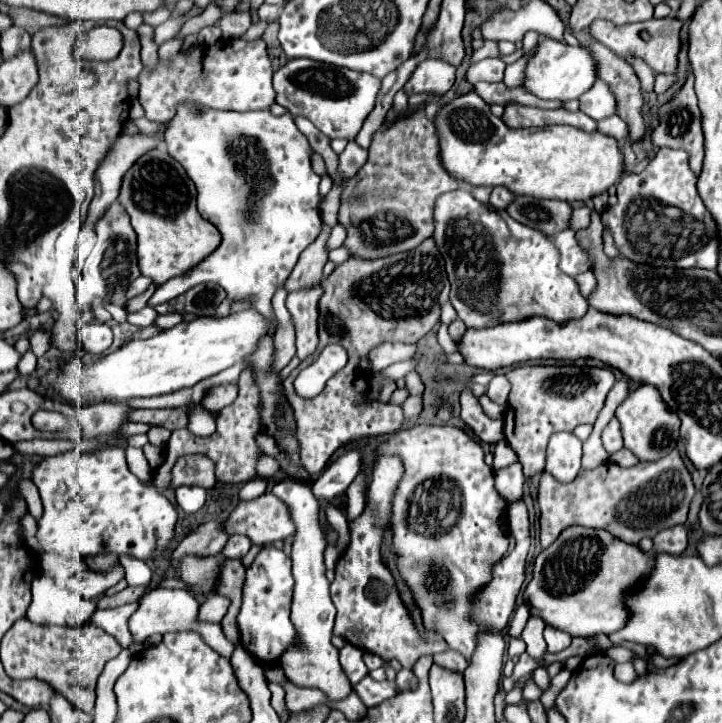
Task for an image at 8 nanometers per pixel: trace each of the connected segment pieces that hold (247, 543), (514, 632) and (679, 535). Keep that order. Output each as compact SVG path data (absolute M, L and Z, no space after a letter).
M229 536L225 548L223 548L223 556L225 558L243 558L251 548L251 540L247 540L247 536Z
M527 604L517 606L517 610L515 610L515 614L513 614L511 622L509 622L507 634L513 636L513 638L519 638L521 632L523 632L523 628L525 628L525 624L527 624L527 618L529 618L529 606Z
M685 526L667 528L653 538L653 550L663 552L663 554L671 554L671 556L683 554L687 544L689 544L689 538L687 538Z

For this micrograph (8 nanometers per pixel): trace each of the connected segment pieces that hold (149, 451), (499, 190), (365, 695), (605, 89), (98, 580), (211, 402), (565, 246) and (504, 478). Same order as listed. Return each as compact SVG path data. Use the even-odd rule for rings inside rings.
M147 444L147 446L143 448L143 452L145 452L145 458L147 458L147 462L149 462L149 466L151 466L153 470L157 470L157 468L163 464L163 456L165 456L163 448L157 448L157 446Z
M505 186L493 188L493 192L491 192L491 206L493 206L493 208L503 210L503 208L509 204L509 200L515 200L515 196L513 196Z
M367 676L355 686L355 692L359 694L359 698L363 700L365 706L375 706L375 704L379 704L391 696L397 696L401 690L393 682L387 682L387 680L375 682L373 678Z
M597 80L593 88L589 88L579 98L579 110L593 120L603 120L611 114L615 114L615 96L609 90L609 86L603 80Z
M115 564L115 568L109 568L107 572L95 572L95 570L85 570L73 576L71 580L71 590L79 592L87 600L97 600L105 594L107 588L115 586L119 580L125 578L123 566Z
M227 384L227 386L215 386L207 392L207 396L203 398L203 406L207 410L223 410L225 406L229 406L233 400L237 398L237 386L235 384Z
M563 230L559 234L555 234L553 238L555 248L559 250L559 268L569 274L569 276L577 276L581 272L591 270L591 260L587 256L587 252L577 244L575 240L575 230Z
M513 462L495 472L495 488L503 496L505 502L517 502L523 496L523 472L521 464Z

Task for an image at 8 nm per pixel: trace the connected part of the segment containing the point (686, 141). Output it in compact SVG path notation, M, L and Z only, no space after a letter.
M689 74L689 78L687 78L685 86L681 88L681 92L669 104L659 108L657 118L659 118L659 126L651 134L653 144L655 146L667 146L667 148L685 150L689 154L691 170L695 174L699 174L701 164L703 164L703 130L701 130L701 112L699 112L699 106L697 106L695 90L693 90L693 74Z

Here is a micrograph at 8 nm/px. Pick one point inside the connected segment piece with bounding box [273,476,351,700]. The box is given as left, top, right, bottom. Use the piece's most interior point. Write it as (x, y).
(314, 662)

